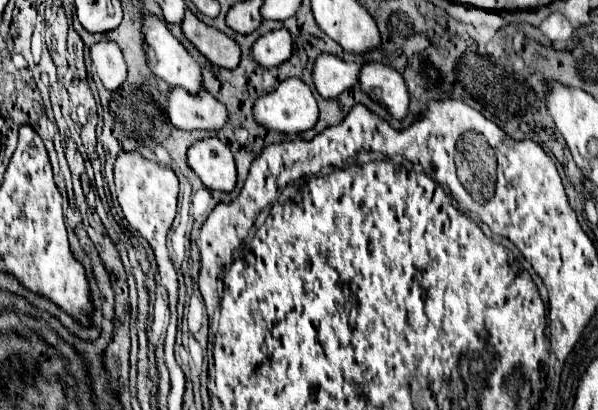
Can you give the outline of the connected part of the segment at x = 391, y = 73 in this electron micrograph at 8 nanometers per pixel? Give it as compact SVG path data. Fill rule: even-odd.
M368 62L360 70L360 88L376 100L380 106L384 106L392 118L404 120L408 114L408 88L404 78L390 66Z

